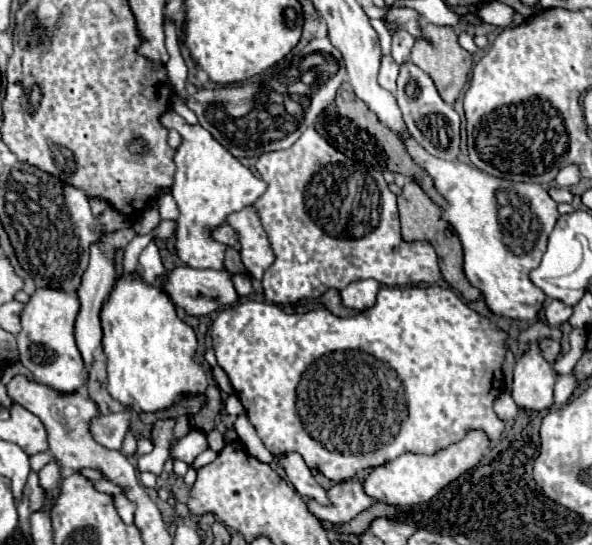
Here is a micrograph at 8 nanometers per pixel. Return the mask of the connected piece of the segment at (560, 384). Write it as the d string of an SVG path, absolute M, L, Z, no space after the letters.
M563 375L557 379L557 383L555 383L555 405L567 403L567 399L571 397L571 393L575 389L573 381L575 381L573 375Z

